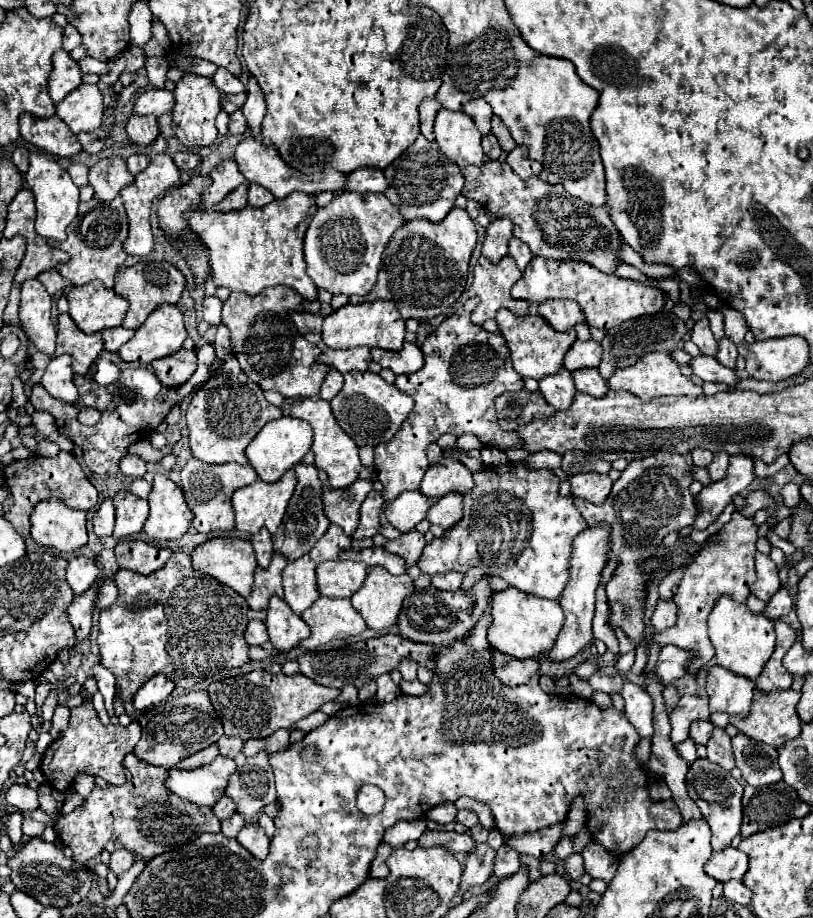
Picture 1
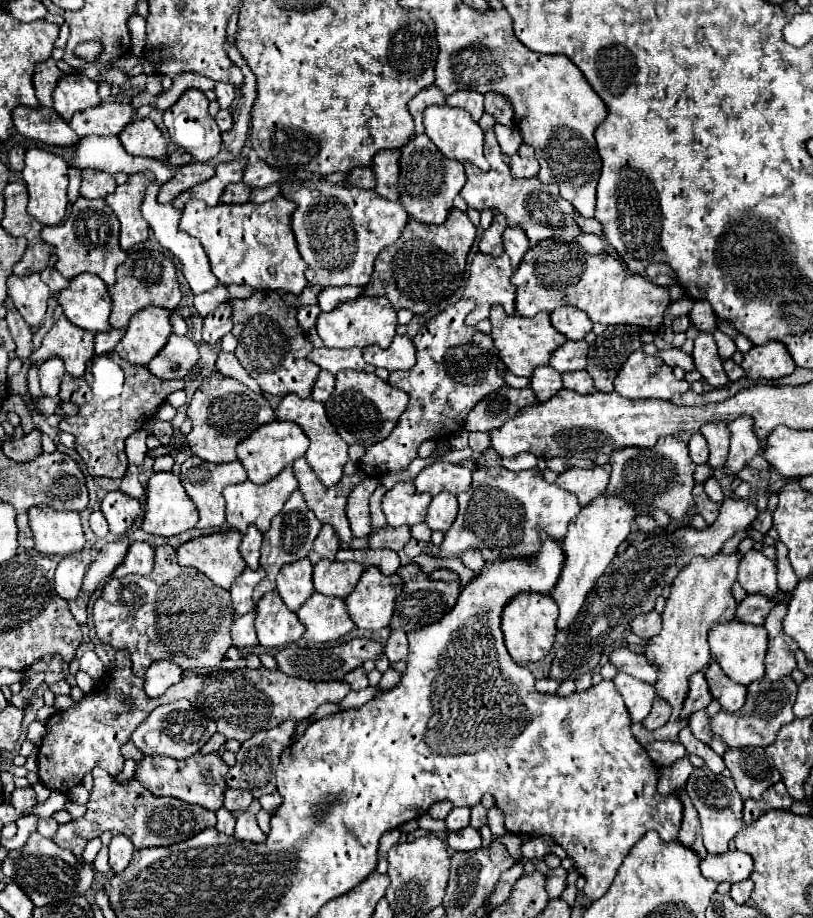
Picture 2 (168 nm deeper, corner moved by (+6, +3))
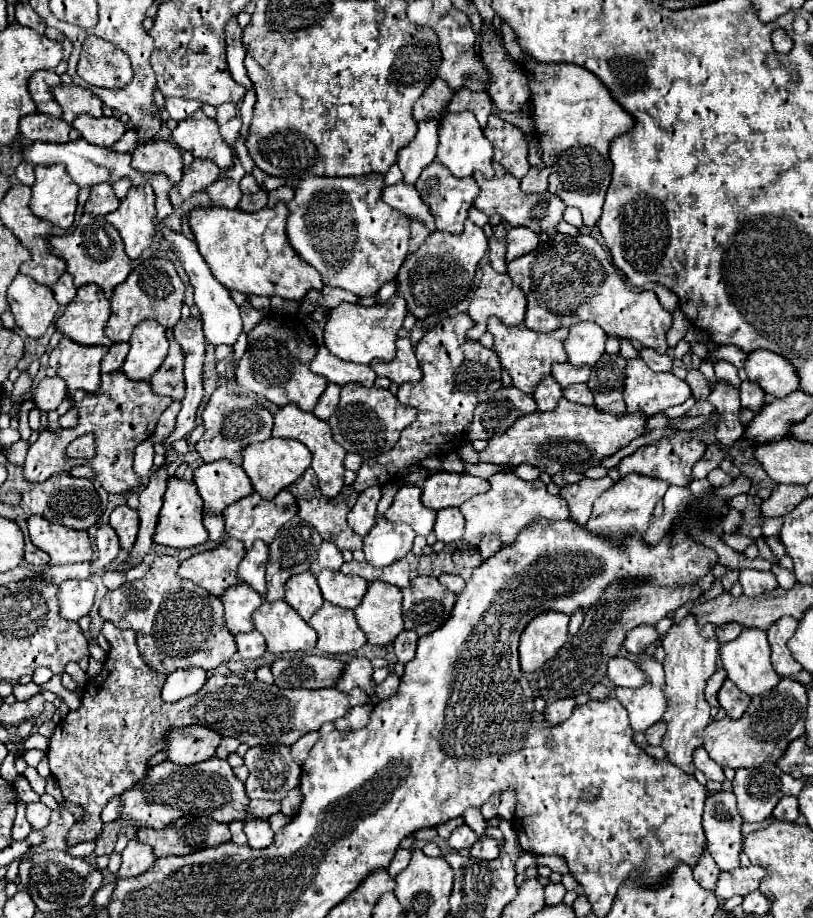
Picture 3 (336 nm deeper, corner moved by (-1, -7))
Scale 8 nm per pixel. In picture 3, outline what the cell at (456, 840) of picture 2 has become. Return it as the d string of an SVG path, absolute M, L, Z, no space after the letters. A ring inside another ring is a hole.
M481 836L473 844L473 848L469 852L471 852L471 856L481 858L481 860L493 860L493 858L497 858L501 854L501 848L499 848L499 842L497 840L493 840L489 836Z

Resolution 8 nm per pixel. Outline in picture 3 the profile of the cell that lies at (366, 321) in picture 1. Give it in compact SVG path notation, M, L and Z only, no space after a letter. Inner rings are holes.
M393 294L387 302L365 308L361 304L339 304L337 308L329 310L329 320L325 324L325 346L329 352L341 360L369 364L371 360L393 360L397 330L403 326L403 318L407 314L405 298Z

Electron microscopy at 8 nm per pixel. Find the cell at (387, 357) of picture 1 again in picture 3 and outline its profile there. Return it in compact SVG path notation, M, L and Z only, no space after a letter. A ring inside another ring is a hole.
M397 338L397 354L391 362L371 362L369 366L375 370L377 376L385 376L395 384L403 382L417 382L421 378L421 368L415 358L415 348L409 338Z

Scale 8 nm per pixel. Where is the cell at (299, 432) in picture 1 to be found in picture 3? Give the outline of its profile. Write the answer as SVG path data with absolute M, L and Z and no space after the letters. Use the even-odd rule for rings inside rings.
M269 438L265 442L249 444L243 448L243 470L247 472L253 490L265 498L275 498L283 488L293 484L311 464L311 452L303 444L297 444L297 440L285 440L285 438Z

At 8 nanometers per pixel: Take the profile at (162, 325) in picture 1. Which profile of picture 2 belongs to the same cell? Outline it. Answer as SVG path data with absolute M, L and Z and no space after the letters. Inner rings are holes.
M160 306L142 308L130 320L124 338L118 342L114 352L130 364L146 366L166 346L172 334L170 316L172 310L164 310Z

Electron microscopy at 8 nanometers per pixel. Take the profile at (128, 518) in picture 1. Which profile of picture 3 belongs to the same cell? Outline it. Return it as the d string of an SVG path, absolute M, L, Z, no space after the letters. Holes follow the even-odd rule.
M117 506L111 512L111 526L115 528L121 548L123 550L131 550L135 538L137 538L137 530L139 530L139 514L137 510L129 508L129 506Z

